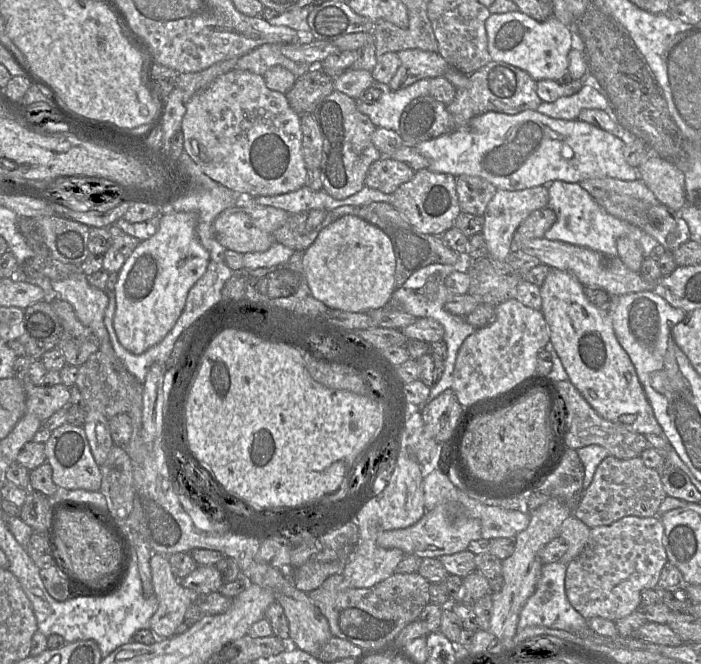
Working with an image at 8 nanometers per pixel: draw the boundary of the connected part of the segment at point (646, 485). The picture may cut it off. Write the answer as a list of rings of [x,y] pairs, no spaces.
[[[609,455],[598,465],[573,515],[590,528],[607,526],[627,516],[654,517],[666,496],[659,471],[647,467],[640,457],[618,459]]]

